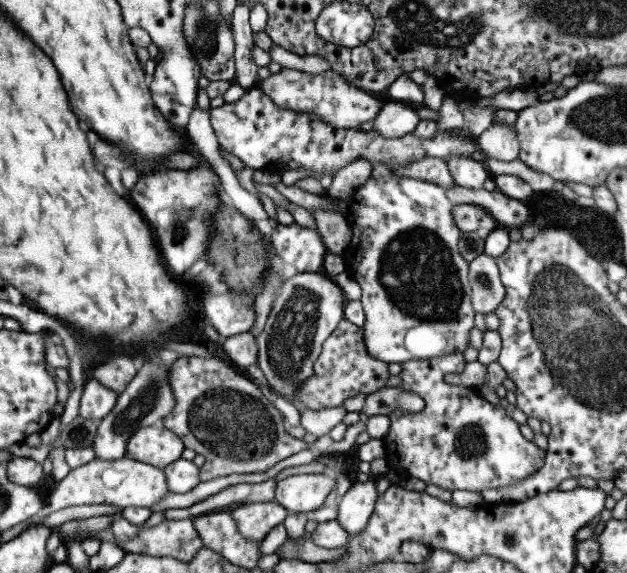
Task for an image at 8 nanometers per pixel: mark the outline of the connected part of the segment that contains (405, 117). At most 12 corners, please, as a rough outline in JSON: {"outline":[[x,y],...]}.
{"outline":[[383,102],[372,130],[383,138],[413,131],[419,117],[409,104]]}

